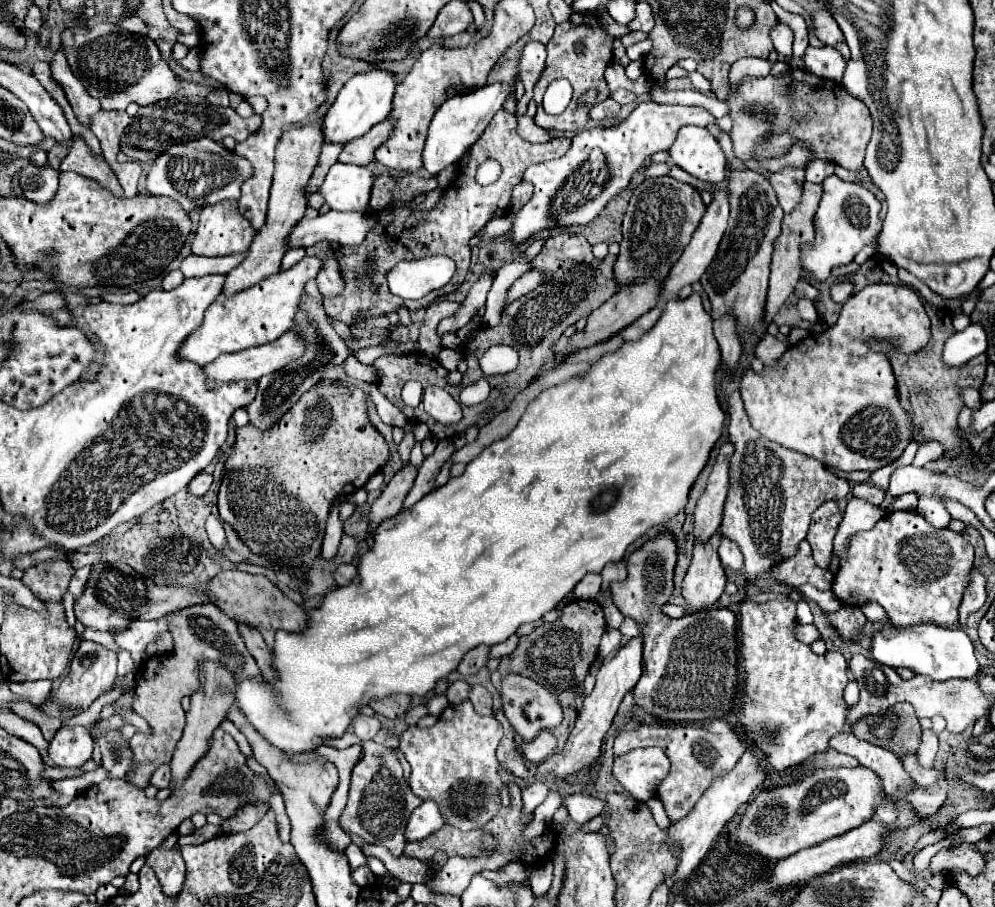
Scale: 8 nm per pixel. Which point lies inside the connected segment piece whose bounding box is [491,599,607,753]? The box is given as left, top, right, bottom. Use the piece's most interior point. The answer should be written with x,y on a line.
559,654

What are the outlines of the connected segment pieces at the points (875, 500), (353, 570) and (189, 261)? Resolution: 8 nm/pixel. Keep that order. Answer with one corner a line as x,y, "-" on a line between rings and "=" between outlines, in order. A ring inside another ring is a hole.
867,481
867,483
857,483
855,487
853,487
853,495
855,497
859,497
859,499
865,499
865,501
869,501
871,505
881,505
883,503
883,497
885,497
885,491
883,489
879,489
877,485
873,485
871,481
=
339,565
335,571
335,583
347,585
347,583
359,583
357,565
=
239,253
239,255
227,255
227,257
190,255
181,262
180,269
185,278
219,275
219,273
221,275
227,275
243,259
245,259
243,253

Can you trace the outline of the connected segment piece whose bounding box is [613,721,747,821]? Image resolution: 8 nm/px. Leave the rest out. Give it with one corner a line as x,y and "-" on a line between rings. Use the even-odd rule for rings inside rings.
713,721
703,727
649,727
641,725
629,733
621,733
615,739
615,757
629,753
639,747
661,747
671,761
671,771
667,779
659,785
659,799
665,805
665,811
671,821
685,817
693,805
699,801
703,791
713,783
715,777
731,771
739,757
745,753
747,741
737,733
735,725
729,721

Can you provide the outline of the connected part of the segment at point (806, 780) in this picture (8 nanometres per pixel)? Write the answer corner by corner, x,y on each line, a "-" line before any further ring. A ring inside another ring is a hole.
867,767
839,769
839,773
835,769
807,771
795,783
761,789
753,795
735,831
737,843
751,847
751,851
765,859
785,859
787,855
795,855
795,851
819,845
869,821
883,799
895,801
889,795
879,797
879,791
881,779

